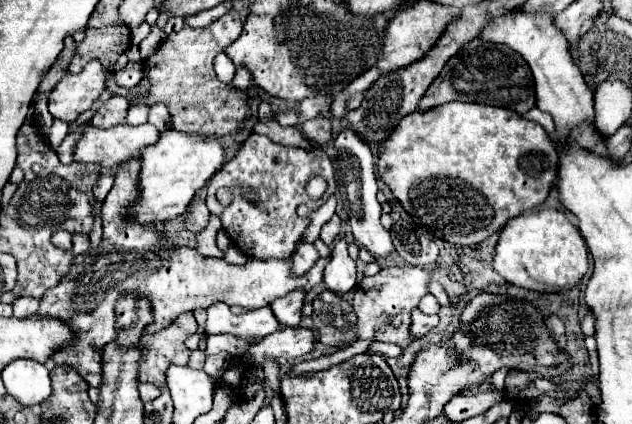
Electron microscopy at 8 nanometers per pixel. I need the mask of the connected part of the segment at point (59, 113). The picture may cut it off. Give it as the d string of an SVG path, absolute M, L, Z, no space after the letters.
M91 60L79 74L67 72L49 94L49 114L67 124L75 122L105 90L105 78L99 60Z

